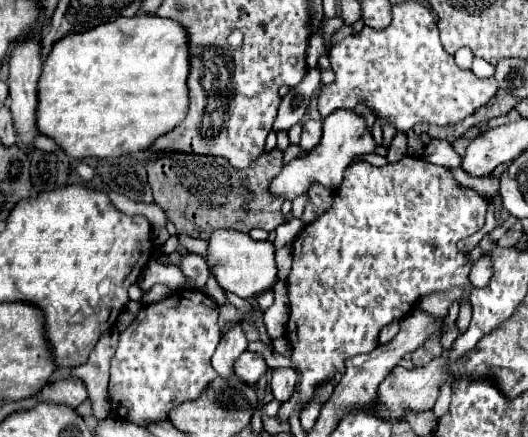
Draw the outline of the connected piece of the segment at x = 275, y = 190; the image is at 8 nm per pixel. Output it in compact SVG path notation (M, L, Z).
M336 110L328 118L324 118L322 124L324 124L322 126L324 128L324 134L322 134L320 144L314 150L310 150L310 152L294 158L292 162L288 162L282 168L282 172L270 182L268 188L270 188L270 194L274 198L294 200L300 194L306 194L314 182L322 184L324 188L336 190L342 184L344 170L346 170L348 162L354 156L358 156L358 154L370 154L376 148L372 134L366 130L364 118L358 116L358 114L354 114L354 112L350 112L350 110Z

